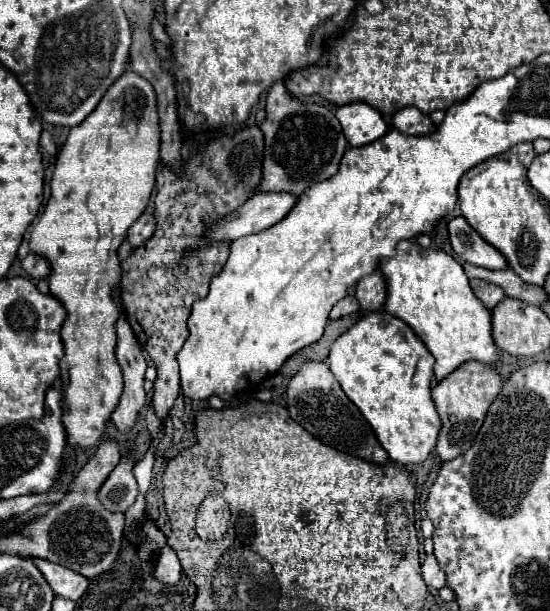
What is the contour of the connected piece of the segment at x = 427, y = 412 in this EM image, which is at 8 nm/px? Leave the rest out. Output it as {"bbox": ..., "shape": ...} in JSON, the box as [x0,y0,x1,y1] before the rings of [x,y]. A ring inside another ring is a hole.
{"bbox":[328,311,442,465],"shape":[[[386,311],[368,313],[358,323],[354,323],[350,331],[342,333],[336,339],[330,351],[328,365],[336,381],[344,389],[344,393],[352,399],[352,403],[362,411],[366,421],[372,425],[380,445],[388,451],[392,461],[402,463],[402,465],[426,461],[426,457],[436,447],[438,431],[442,425],[436,413],[432,395],[430,395],[430,385],[432,385],[432,375],[434,375],[434,357],[404,321],[400,321],[398,317]]]}

